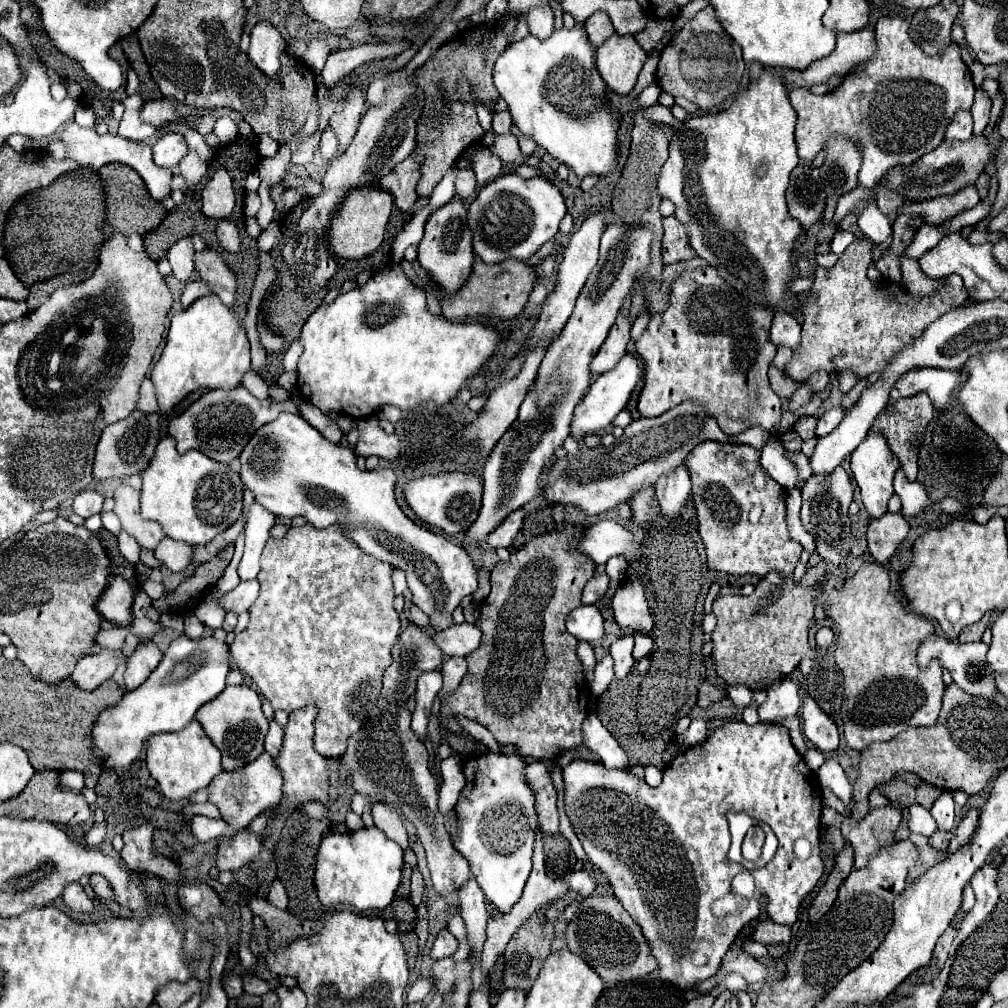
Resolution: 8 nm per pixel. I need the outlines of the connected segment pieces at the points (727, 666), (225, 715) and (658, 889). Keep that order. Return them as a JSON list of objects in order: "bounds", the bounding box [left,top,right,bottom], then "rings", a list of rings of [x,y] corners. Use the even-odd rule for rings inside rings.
[{"bounds":[712,560,828,690],"rings":[[[820,560],[802,576],[800,584],[794,584],[792,576],[782,578],[770,572],[752,596],[720,596],[714,600],[718,624],[712,632],[712,656],[728,686],[746,684],[750,690],[766,690],[770,684],[784,680],[804,656],[816,658],[816,650],[808,646],[808,628],[818,596],[816,584],[826,576],[826,570],[828,566]]]},{"bounds":[196,686,268,772],"rings":[[[226,686],[224,692],[220,692],[220,696],[216,696],[216,700],[210,700],[196,712],[196,720],[204,726],[204,732],[208,734],[212,744],[220,750],[222,768],[226,772],[234,772],[234,768],[242,768],[244,764],[250,764],[264,752],[264,736],[268,732],[268,720],[262,714],[262,702],[260,702],[258,692],[248,686]]]},{"bounds":[562,720,822,990],"rings":[[[742,720],[724,724],[714,730],[704,744],[678,754],[664,770],[658,788],[650,788],[630,770],[604,768],[602,764],[586,760],[572,760],[568,766],[562,766],[562,778],[566,814],[588,860],[608,876],[622,906],[640,924],[650,950],[660,964],[660,980],[670,982],[680,990],[696,990],[696,984],[714,976],[742,926],[764,912],[776,924],[794,926],[802,900],[822,878],[820,784],[816,790],[816,774],[796,752],[788,730],[782,724],[758,722],[748,726]],[[728,812],[746,812],[772,826],[778,836],[779,848],[766,868],[746,870],[742,864],[728,860]]]}]

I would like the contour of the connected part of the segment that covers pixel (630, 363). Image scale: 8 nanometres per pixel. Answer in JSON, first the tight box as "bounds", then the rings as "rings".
{"bounds":[572,354,644,436],"rings":[[[624,354],[624,358],[620,358],[620,362],[616,364],[616,368],[612,368],[610,372],[604,372],[600,374],[592,386],[588,388],[584,400],[576,406],[576,412],[574,412],[574,420],[572,420],[572,436],[584,436],[584,434],[594,434],[602,428],[606,428],[618,412],[624,410],[630,394],[634,392],[636,384],[640,382],[640,378],[644,378],[644,364],[640,362],[638,356],[634,354]]]}

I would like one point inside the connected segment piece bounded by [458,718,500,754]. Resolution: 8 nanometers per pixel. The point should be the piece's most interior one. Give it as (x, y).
(476, 731)

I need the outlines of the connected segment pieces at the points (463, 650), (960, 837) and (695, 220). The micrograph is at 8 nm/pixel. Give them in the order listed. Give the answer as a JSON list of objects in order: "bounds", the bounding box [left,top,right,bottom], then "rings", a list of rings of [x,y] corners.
[{"bounds":[432,622,482,658],"rings":[[[464,622],[464,624],[450,626],[444,632],[436,632],[432,638],[444,656],[448,656],[448,658],[462,656],[464,658],[480,646],[480,636],[482,636],[482,632],[478,626]]]},{"bounds":[948,808,978,854],"rings":[[[972,808],[972,810],[962,818],[962,822],[954,828],[954,836],[952,836],[950,844],[948,844],[948,854],[956,852],[966,840],[970,840],[970,836],[974,834],[976,822],[978,822],[978,810]]]},{"bounds":[658,70,802,304],"rings":[[[762,70],[728,110],[708,116],[690,116],[682,122],[680,130],[674,130],[670,156],[658,180],[660,198],[676,206],[674,216],[688,228],[688,242],[694,252],[714,266],[734,290],[756,304],[778,304],[784,296],[792,274],[792,244],[802,230],[800,222],[790,218],[784,198],[790,172],[798,164],[794,130],[796,112],[790,106],[784,82],[774,72]]]}]

